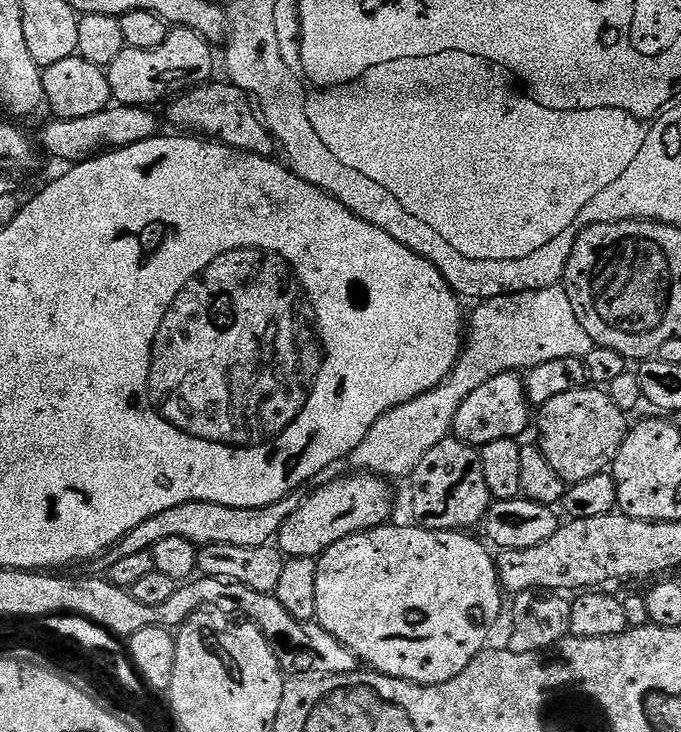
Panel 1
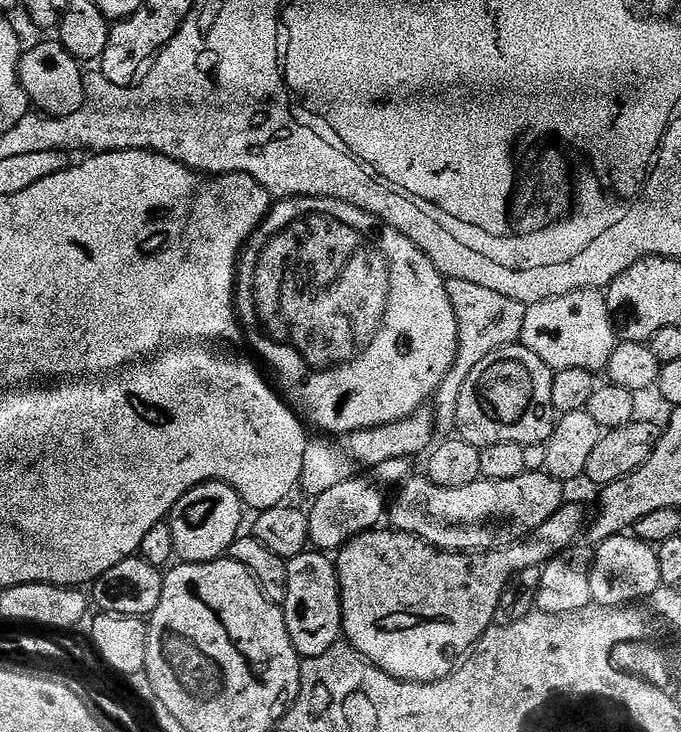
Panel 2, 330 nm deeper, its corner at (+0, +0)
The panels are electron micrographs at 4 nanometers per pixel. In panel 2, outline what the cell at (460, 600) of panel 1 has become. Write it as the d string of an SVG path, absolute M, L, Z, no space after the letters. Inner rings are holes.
M566 502L550 518L546 518L546 522L542 522L542 526L535 528L523 540L518 540L514 544L507 544L505 548L493 548L490 552L446 552L442 548L436 548L433 544L420 540L417 536L411 536L409 532L398 532L395 530L387 530L388 532L380 532L381 530L364 532L339 549L338 555L334 560L336 573L340 579L340 601L342 602L342 618L344 619L343 635L354 650L361 652L370 663L378 666L396 680L405 680L415 684L429 684L435 680L441 680L442 677L448 675L453 667L452 655L455 652L467 653L469 649L479 642L486 629L491 628L496 623L498 602L502 598L506 586L512 581L513 576L518 575L519 572L527 568L540 568L558 554L562 554L567 548L573 547L579 541L576 539L580 536L583 524L585 527L586 516L584 520L583 508L578 504Z

